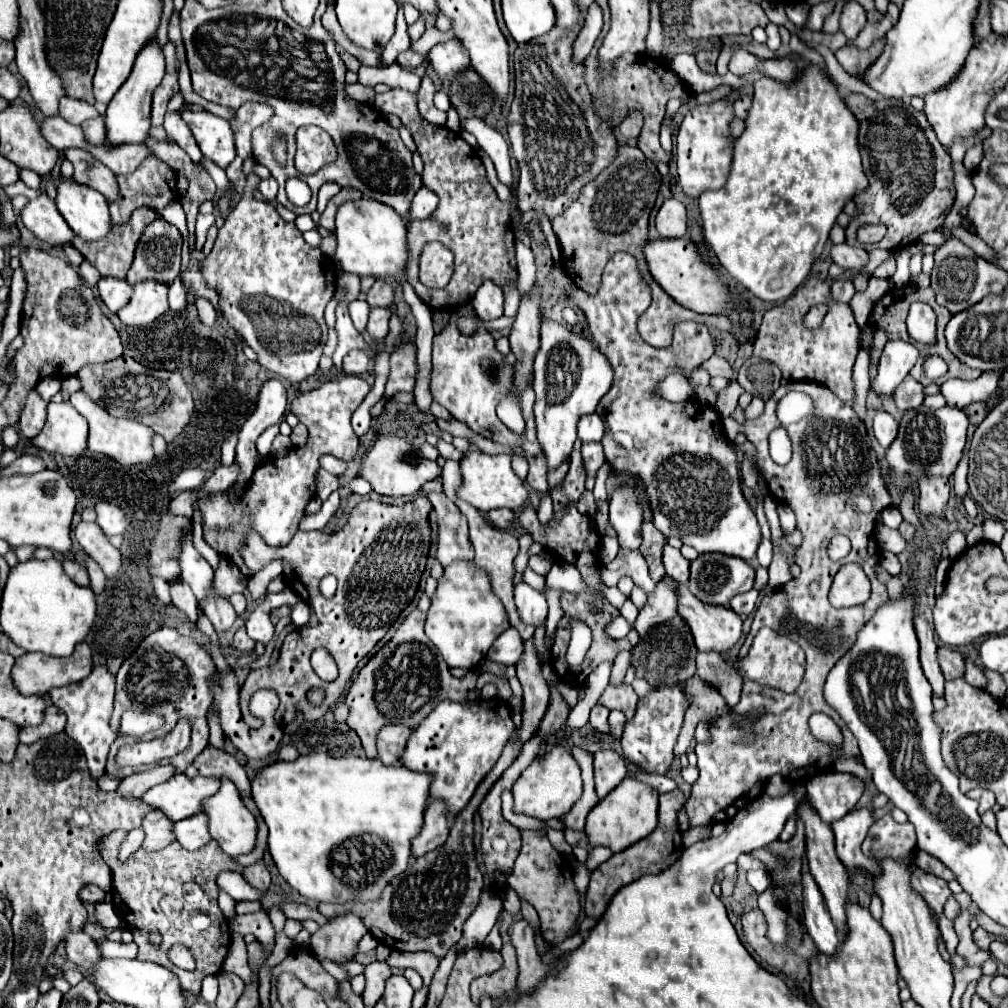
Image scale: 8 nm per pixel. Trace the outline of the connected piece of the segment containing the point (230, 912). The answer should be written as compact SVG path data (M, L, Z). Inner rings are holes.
M219 890L219 908L221 908L221 912L225 914L227 920L233 920L233 916L235 916L235 908L233 906L235 906L235 900L227 892Z

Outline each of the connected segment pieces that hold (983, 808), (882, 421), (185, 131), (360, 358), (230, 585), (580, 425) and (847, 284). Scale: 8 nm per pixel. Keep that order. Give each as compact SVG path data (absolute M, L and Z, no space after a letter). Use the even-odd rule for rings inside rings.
M971 790L969 796L979 802L979 814L987 812L987 810L993 808L993 804L995 804L995 796L993 796L989 790Z
M885 410L877 412L877 416L873 420L873 432L875 432L875 438L879 440L879 444L883 448L889 448L891 446L893 438L897 436L897 426L899 424L895 422L895 418L891 414L887 414Z
M167 112L163 128L191 156L191 160L197 162L203 156L199 146L197 146L197 142L195 142L195 138L193 138L193 134L191 134L191 130L189 130L189 126L185 124L185 120L181 118L179 112Z
M353 350L343 358L343 372L345 374L363 374L369 370L369 356L361 350Z
M221 556L221 566L215 570L215 582L217 582L217 594L221 596L243 592L247 586L247 578L227 556Z
M597 412L587 414L585 418L581 418L581 422L577 422L577 438L581 442L601 442L603 432L605 424Z
M839 278L831 284L831 298L835 302L849 302L853 298L853 294L855 294L855 286L853 286L851 280L841 280Z

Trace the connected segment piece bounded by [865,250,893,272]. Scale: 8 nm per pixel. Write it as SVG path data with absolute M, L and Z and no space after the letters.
M873 250L873 252L869 252L869 264L867 264L865 270L873 272L877 266L881 266L891 256L893 256L893 252L889 252L889 250Z

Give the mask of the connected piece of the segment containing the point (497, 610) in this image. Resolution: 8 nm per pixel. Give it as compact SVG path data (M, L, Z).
M451 562L445 566L443 576L437 580L437 590L431 598L431 608L425 622L425 634L443 654L445 662L449 666L473 670L473 666L483 662L487 650L507 628L509 618L501 606L501 600L493 596L485 570L473 562Z

